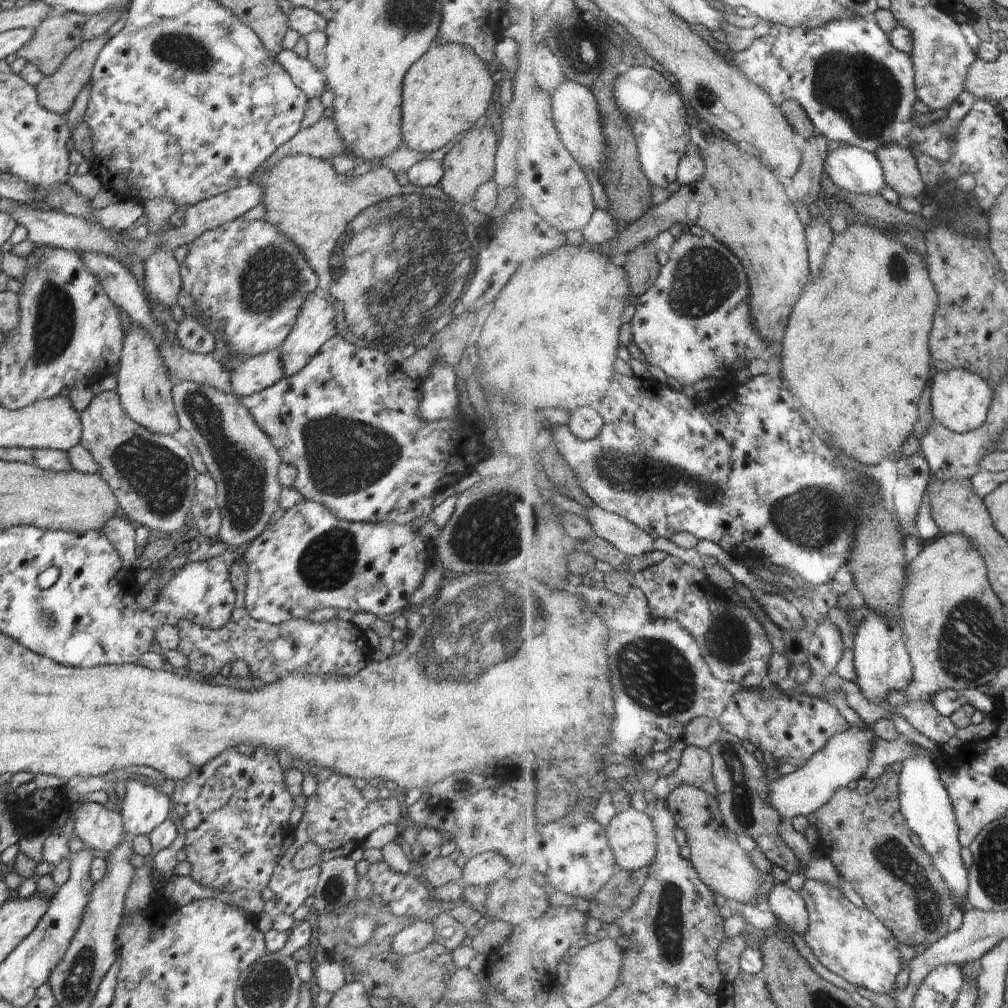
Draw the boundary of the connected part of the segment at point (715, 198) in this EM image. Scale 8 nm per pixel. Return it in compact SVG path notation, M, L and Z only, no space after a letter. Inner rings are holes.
M714 138L710 156L704 157L708 163L708 170L702 182L690 186L682 185L678 192L673 193L663 203L654 205L652 214L648 212L640 222L636 222L630 230L626 230L626 242L630 250L650 242L650 238L658 238L664 230L669 230L673 225L702 226L716 234L720 242L732 246L740 258L744 258L744 266L748 266L748 274L752 278L752 306L755 322L764 336L770 341L784 340L784 332L788 330L788 320L798 304L806 284L810 282L810 260L808 260L808 240L806 240L806 226L798 216L794 202L790 200L784 184L778 180L778 174L766 168L760 156L751 153L749 148L734 144L730 140ZM738 202L768 202L768 204L738 204Z

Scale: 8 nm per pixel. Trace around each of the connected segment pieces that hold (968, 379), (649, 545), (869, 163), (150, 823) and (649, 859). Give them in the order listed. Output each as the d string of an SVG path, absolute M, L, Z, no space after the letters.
M968 369L940 371L934 375L932 406L936 421L957 433L969 433L987 424L995 400L994 387L982 375Z
M596 505L588 509L586 518L596 534L608 540L628 558L647 556L656 550L655 538L625 516Z
M842 144L829 154L825 170L837 188L856 194L878 194L887 184L878 155L862 147Z
M143 779L125 782L125 797L118 811L128 836L149 835L159 824L169 818L171 798L151 783L144 785Z
M634 808L619 812L607 829L621 869L637 871L656 860L659 828L649 813Z

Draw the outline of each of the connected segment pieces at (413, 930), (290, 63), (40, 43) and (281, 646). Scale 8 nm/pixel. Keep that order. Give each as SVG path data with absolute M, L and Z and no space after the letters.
M414 920L393 938L391 947L401 957L420 952L435 939L436 932L431 922Z
M284 48L275 57L308 100L321 96L327 86L326 78L308 59L299 57L292 49Z
M64 8L56 9L40 24L38 29L34 30L32 40L15 54L18 58L22 56L28 63L37 66L44 77L52 76L66 57L83 41L82 31L87 20L88 17L85 14L68 12Z
M230 561L229 579L235 593L235 607L229 621L218 630L211 631L198 626L188 619L179 620L176 628L179 630L180 640L176 650L188 658L186 665L190 675L204 680L212 680L226 664L244 660L249 666L252 678L257 684L269 685L282 680L286 675L335 675L336 677L353 677L373 660L374 649L371 647L364 630L353 622L346 622L337 616L325 621L310 621L310 619L290 619L277 625L257 621L245 609L245 588L247 587L247 566L242 561Z

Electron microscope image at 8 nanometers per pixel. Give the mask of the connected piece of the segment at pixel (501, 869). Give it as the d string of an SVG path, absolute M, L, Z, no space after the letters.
M485 852L469 858L463 869L462 884L466 888L481 889L515 872L513 866L497 852Z

